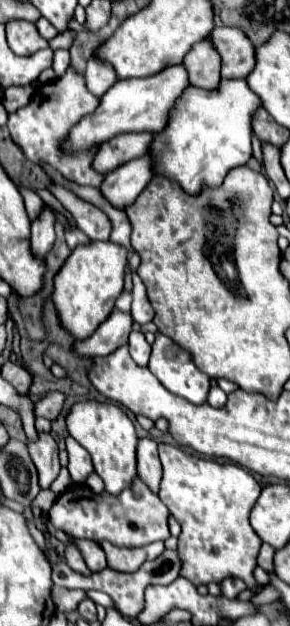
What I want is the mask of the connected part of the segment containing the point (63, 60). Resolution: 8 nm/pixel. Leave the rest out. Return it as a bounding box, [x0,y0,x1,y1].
[53,50,69,76]

